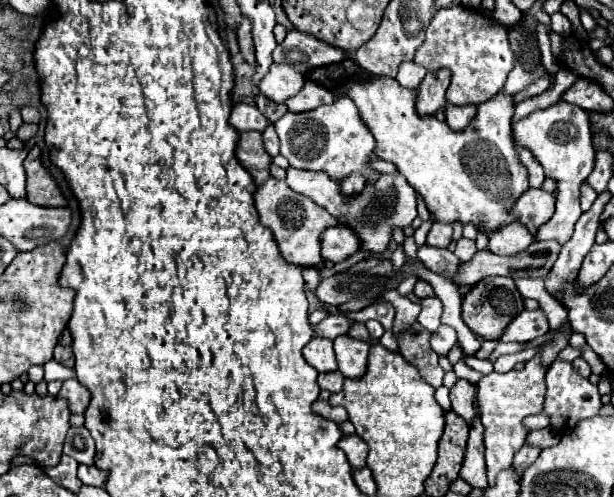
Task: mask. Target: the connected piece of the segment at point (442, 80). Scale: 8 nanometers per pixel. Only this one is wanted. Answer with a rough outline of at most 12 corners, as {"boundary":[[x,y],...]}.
{"boundary":[[429,72],[417,86],[417,112],[435,116],[447,106],[451,76]]}

